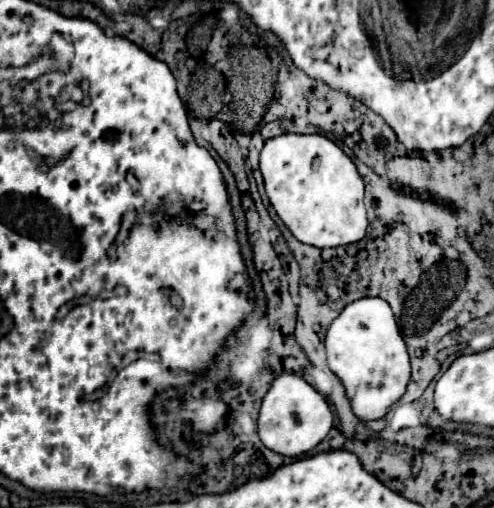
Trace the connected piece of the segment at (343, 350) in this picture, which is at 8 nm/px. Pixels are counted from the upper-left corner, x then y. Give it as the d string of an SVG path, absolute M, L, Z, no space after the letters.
M364 297L346 305L328 329L326 353L328 367L342 381L352 413L360 421L382 419L402 399L410 381L410 357L386 299Z

